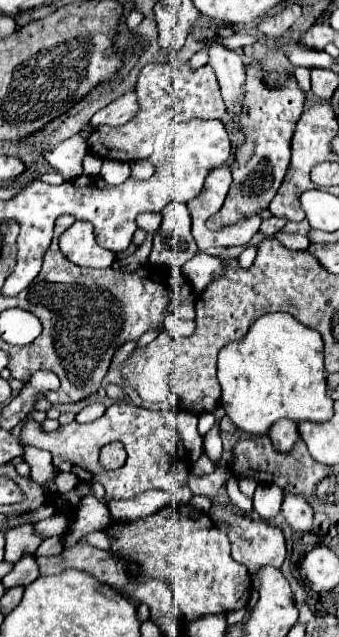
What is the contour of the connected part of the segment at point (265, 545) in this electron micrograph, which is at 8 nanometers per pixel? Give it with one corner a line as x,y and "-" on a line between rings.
212,505
210,511
208,511
210,519
226,529
228,533
228,539
230,539
230,545
232,545
232,557
234,561
246,565
250,571
258,569
260,565
272,565
276,569
282,567
284,559
286,559
286,545
284,545
284,533
278,525
272,525
272,523
266,523
262,519
254,521
246,515
240,515
236,513
230,505

